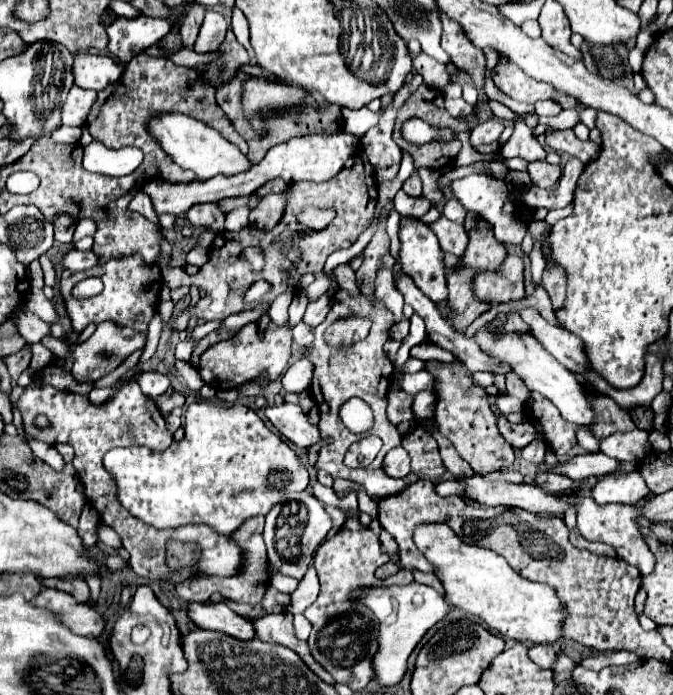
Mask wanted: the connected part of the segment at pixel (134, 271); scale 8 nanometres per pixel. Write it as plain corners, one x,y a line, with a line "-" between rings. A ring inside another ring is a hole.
140,253
114,257
106,265
92,267
90,271
82,271
82,273
70,275
70,277
60,281
60,293
62,293
64,305
66,305
66,313
70,317
70,323
72,323
72,331
76,335
80,335
90,323
98,325
102,321
114,321
122,327
130,327
142,335
148,335
148,325
156,315
156,305
160,299
160,287
162,287
160,265
158,263
146,263
-
84,277
100,277
104,281
104,291
96,297
76,301
70,297
70,289
76,281
80,281

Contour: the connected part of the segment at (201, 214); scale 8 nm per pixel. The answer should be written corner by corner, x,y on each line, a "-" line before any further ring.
196,203
188,209
186,219
192,227
208,227
216,233
224,231
224,213
218,211
216,203

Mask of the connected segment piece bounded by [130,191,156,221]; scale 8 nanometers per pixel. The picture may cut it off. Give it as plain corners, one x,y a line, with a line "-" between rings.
138,191
138,193
136,193
136,197
130,201
130,209
142,213
142,215
148,217
150,221
156,221
154,209
152,209
152,203
150,203
150,197
148,197
144,191

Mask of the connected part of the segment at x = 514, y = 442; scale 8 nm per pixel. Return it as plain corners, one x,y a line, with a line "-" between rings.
498,415
498,429
502,433
502,437
516,449
522,449
526,447
528,443
532,443
536,439
536,429
532,426
530,422
526,424
512,424
506,421
504,415

